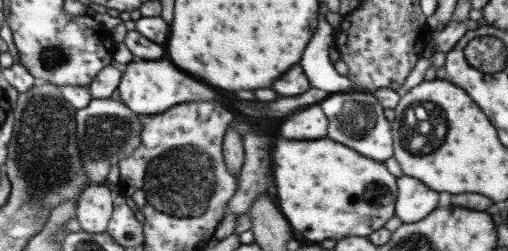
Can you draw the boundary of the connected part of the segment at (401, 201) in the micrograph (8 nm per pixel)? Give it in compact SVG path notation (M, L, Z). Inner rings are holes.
M402 175L397 178L398 194L395 215L404 223L415 223L426 218L438 204L438 194L420 180Z

